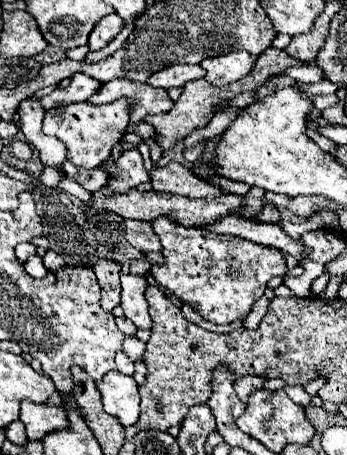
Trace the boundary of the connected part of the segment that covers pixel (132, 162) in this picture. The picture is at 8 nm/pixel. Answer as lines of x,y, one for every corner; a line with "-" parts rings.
136,148
124,150
116,162
104,162
100,168
108,172
106,188
114,192
126,192
126,190
136,188
142,182
148,182
148,172

